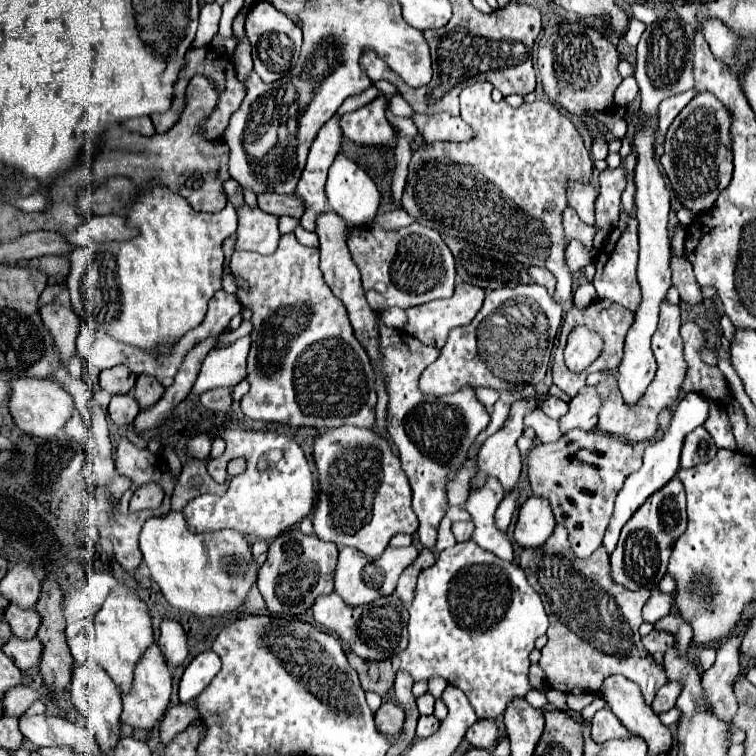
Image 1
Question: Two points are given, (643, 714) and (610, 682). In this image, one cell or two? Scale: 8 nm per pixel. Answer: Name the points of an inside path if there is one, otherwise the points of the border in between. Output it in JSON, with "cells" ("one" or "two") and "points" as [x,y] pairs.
{"cells":"one","points":[[622,700]]}

